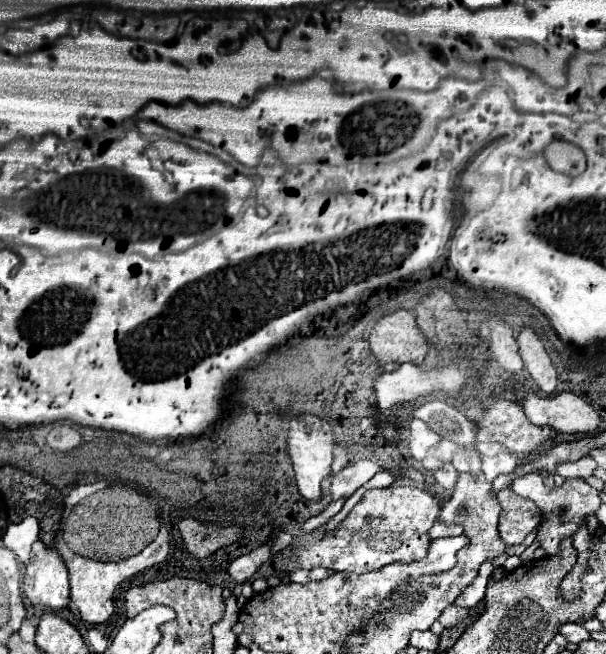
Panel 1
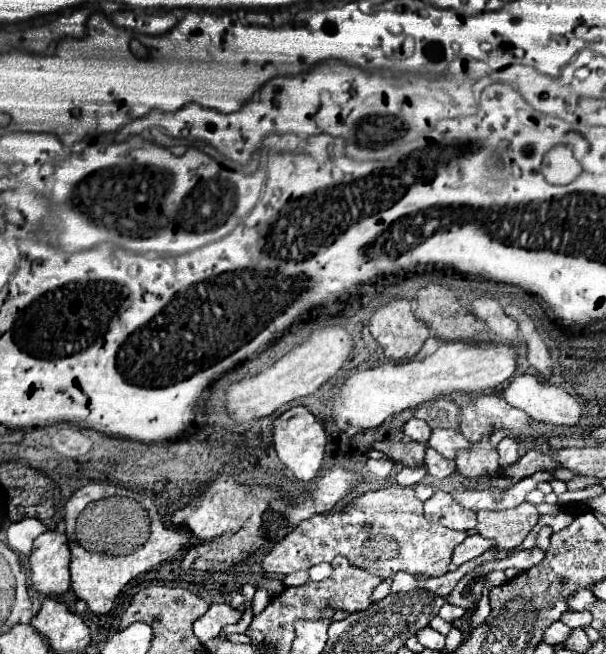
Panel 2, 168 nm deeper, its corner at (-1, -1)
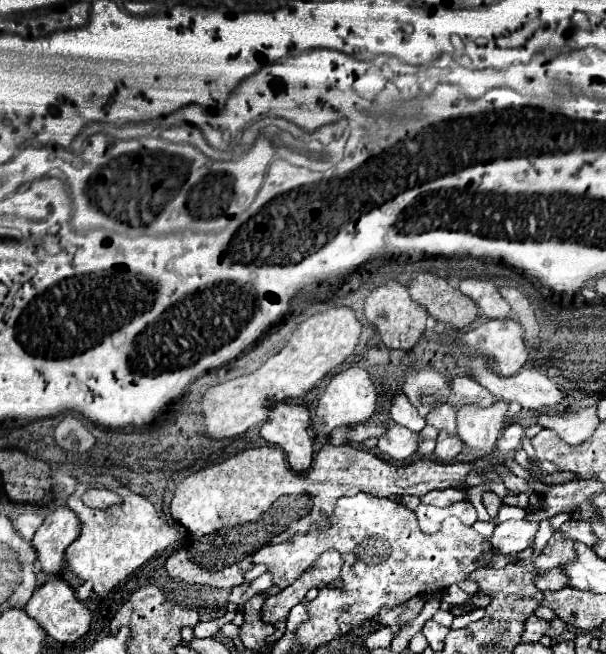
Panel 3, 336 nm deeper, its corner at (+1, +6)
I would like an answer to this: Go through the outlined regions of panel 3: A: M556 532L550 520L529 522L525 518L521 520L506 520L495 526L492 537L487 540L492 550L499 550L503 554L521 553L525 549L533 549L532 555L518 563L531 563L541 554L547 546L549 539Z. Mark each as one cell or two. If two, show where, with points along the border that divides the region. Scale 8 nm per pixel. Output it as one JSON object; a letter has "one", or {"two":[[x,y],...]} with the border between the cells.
{"A":{"two":[[539,522],[534,535],[532,548]]}}

